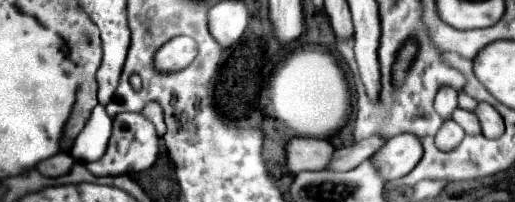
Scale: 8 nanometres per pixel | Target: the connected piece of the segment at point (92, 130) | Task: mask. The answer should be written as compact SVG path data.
M96 105L90 119L84 125L84 129L76 137L76 141L70 149L70 155L82 163L100 159L106 151L110 131L112 131L112 119L108 117L108 113L102 105Z

